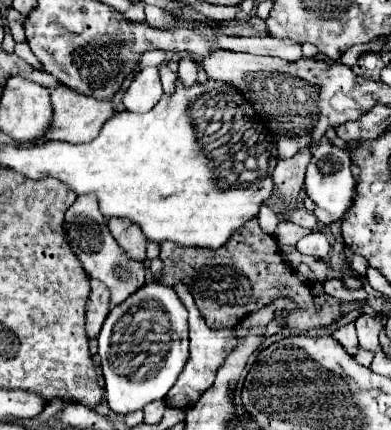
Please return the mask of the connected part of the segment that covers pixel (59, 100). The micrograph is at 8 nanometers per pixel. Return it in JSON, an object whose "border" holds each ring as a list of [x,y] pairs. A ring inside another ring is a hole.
{"border":[[[64,85],[50,89],[52,105],[54,105],[54,119],[50,131],[42,137],[42,141],[70,141],[70,143],[84,143],[94,139],[102,125],[118,113],[118,109],[112,105],[112,99],[92,99],[88,95],[80,95],[74,89],[68,89]]]}

